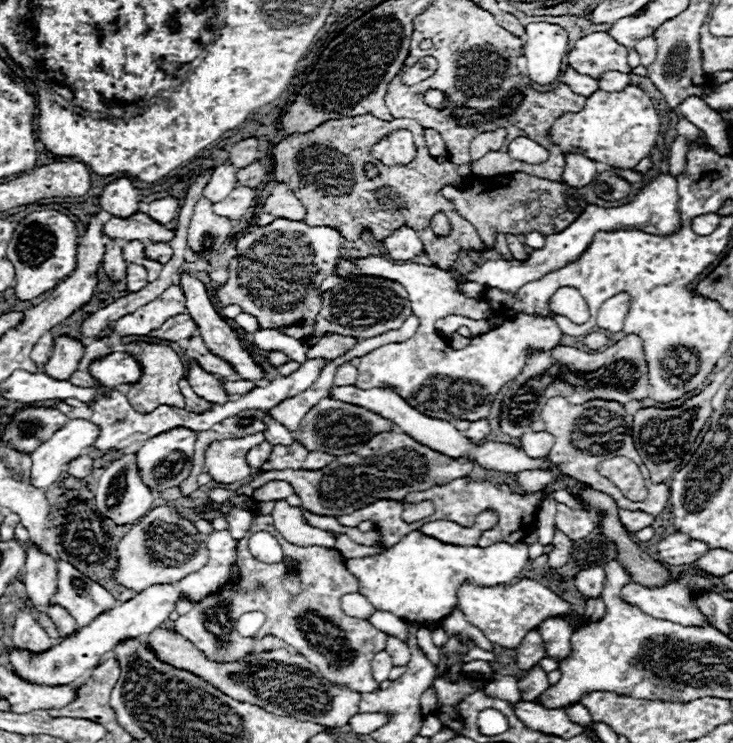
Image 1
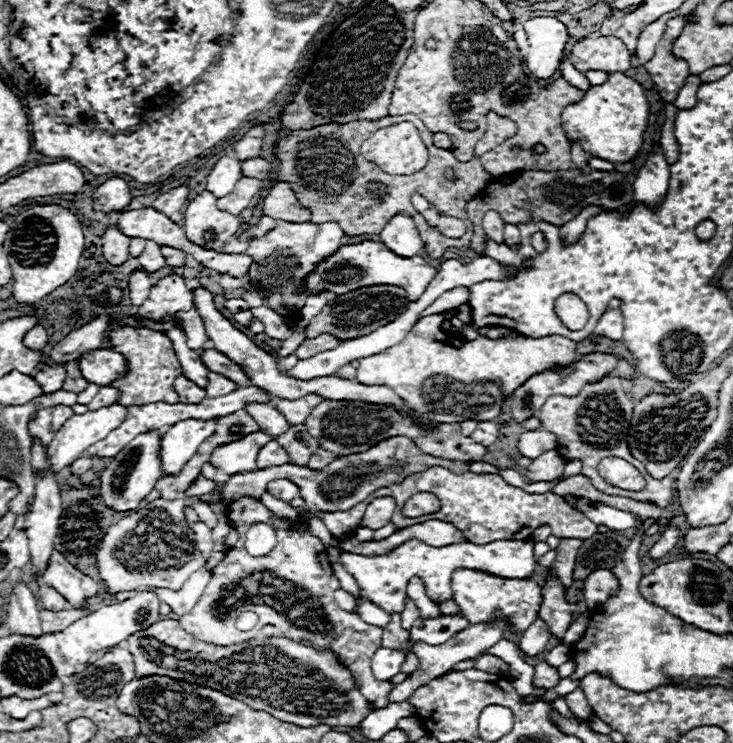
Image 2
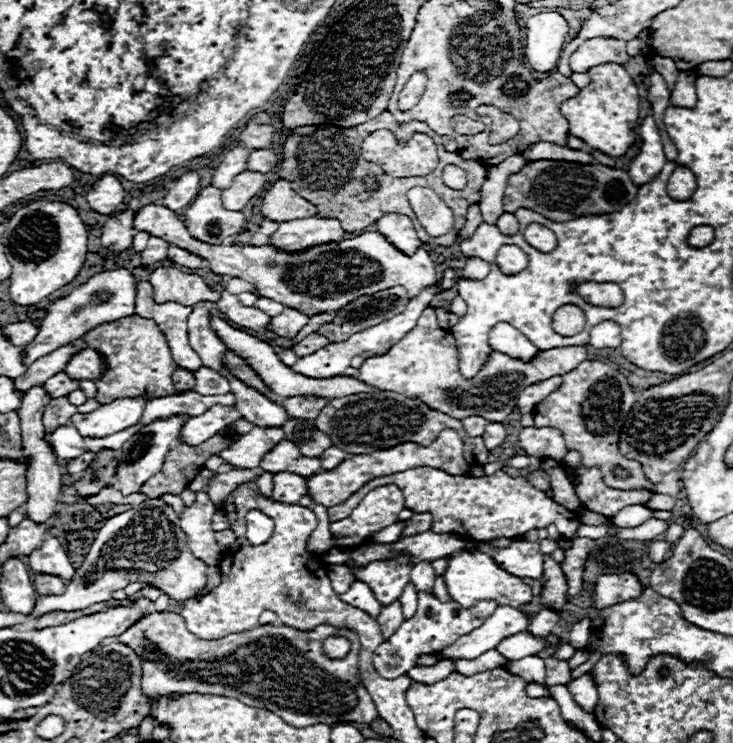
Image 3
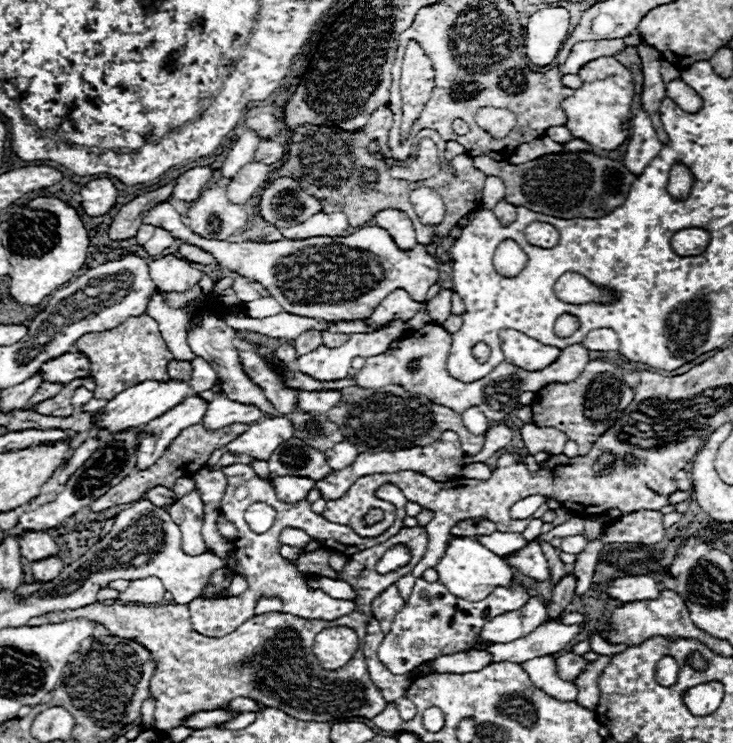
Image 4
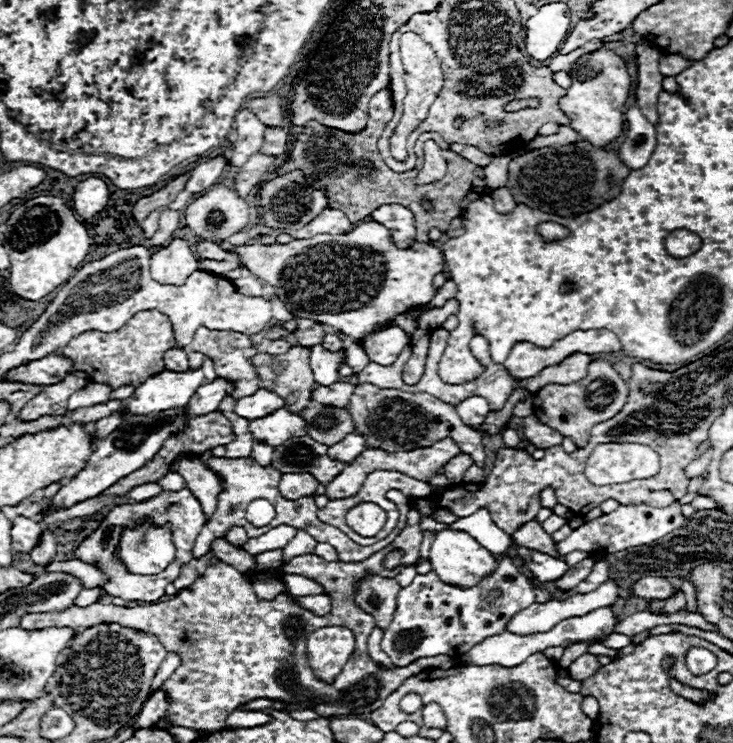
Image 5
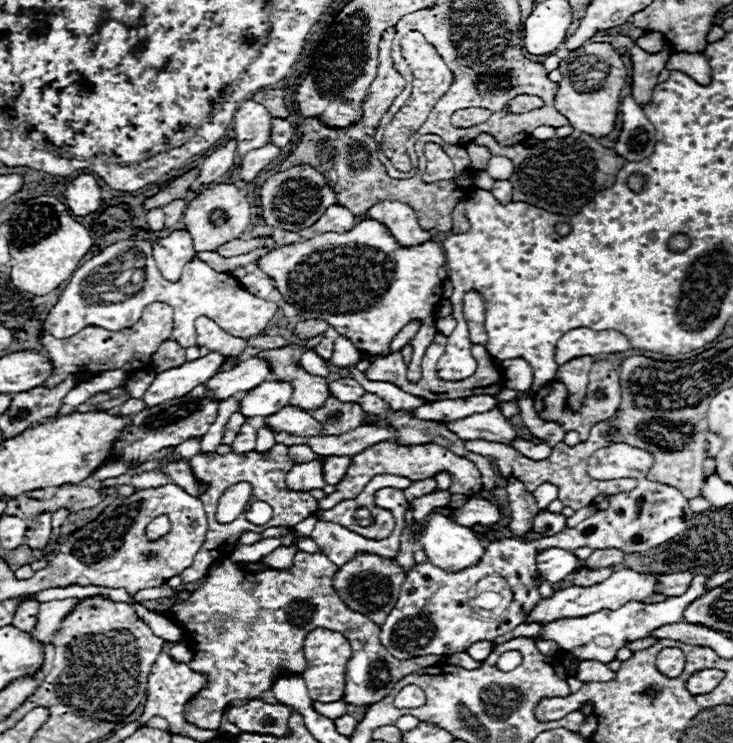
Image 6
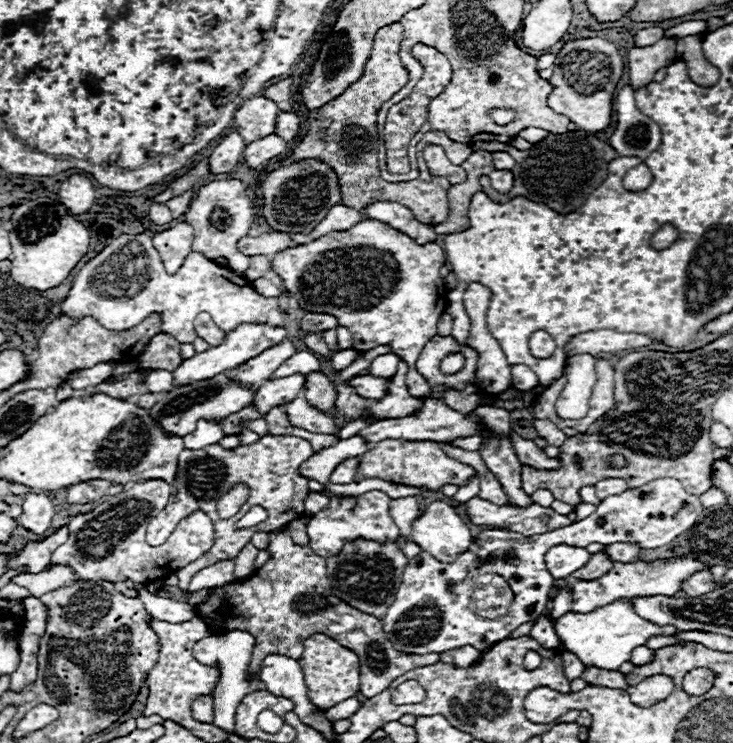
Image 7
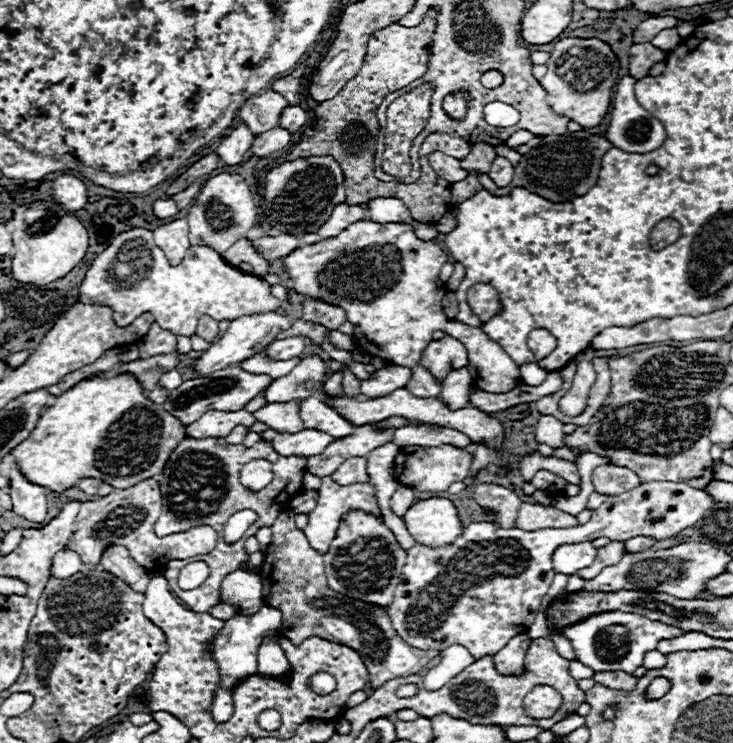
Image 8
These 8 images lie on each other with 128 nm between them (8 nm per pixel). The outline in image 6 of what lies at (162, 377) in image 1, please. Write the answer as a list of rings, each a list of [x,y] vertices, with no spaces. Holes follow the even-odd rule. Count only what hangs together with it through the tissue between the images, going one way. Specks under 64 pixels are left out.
[[[154,302],[144,308],[140,320],[132,328],[124,328],[118,332],[106,332],[102,328],[84,328],[82,332],[70,336],[68,340],[58,340],[54,336],[44,336],[42,346],[48,352],[50,362],[54,364],[54,372],[50,380],[46,380],[46,388],[60,384],[66,380],[68,374],[76,372],[92,372],[102,374],[108,370],[122,368],[126,372],[140,372],[150,368],[152,356],[160,348],[164,340],[170,340],[172,336],[172,308],[162,302]]]

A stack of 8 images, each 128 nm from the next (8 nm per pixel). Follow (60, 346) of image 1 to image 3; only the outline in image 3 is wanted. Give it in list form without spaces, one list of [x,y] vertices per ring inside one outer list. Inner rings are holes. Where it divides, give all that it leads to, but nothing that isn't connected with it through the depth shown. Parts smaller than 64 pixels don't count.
[[[36,384],[32,386],[24,400],[22,406],[18,410],[20,414],[20,426],[22,426],[22,440],[24,440],[24,458],[26,458],[26,492],[28,492],[28,500],[24,504],[26,516],[38,524],[52,520],[52,516],[56,514],[56,506],[58,506],[58,496],[60,496],[60,488],[62,488],[62,472],[60,472],[60,464],[58,458],[52,450],[52,446],[44,440],[44,426],[42,426],[42,412],[48,406],[50,396],[44,390],[44,384]]]

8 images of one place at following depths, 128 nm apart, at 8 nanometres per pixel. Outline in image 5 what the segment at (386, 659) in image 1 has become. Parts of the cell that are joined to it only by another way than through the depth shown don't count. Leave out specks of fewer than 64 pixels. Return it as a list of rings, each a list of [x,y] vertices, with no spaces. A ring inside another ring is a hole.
[[[504,554],[498,560],[498,568],[492,576],[482,580],[476,588],[460,590],[442,582],[434,572],[418,574],[414,582],[400,590],[398,608],[392,618],[392,624],[384,630],[380,648],[390,656],[392,664],[402,668],[412,664],[418,658],[432,658],[438,654],[462,656],[474,644],[482,642],[486,636],[502,634],[508,620],[528,608],[534,602],[532,584],[522,578],[518,566],[514,566],[514,554]],[[488,590],[500,590],[502,596],[494,606],[486,602]]]

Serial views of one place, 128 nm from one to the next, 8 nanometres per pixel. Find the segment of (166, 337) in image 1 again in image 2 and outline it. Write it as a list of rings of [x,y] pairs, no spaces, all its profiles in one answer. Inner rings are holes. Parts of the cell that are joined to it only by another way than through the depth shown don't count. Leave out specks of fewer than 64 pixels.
[[[190,308],[190,312],[178,312],[178,318],[182,320],[182,330],[186,332],[188,346],[194,348],[196,352],[202,352],[202,348],[206,348],[210,342],[206,338],[206,328],[198,312]]]

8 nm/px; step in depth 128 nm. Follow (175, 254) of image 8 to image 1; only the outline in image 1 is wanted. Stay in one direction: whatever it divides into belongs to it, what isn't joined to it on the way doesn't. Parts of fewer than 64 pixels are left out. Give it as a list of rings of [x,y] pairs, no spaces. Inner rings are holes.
[[[172,284],[158,296],[156,300],[140,306],[136,312],[122,316],[114,322],[112,334],[124,338],[124,336],[146,336],[154,328],[160,328],[168,318],[186,312],[184,306],[184,294],[180,286]]]

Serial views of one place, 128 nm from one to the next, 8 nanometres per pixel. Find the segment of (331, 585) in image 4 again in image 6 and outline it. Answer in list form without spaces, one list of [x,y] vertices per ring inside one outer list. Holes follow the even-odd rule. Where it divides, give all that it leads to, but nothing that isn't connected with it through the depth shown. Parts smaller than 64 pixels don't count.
[[[310,516],[304,522],[300,522],[298,526],[294,526],[294,538],[308,538],[312,534],[316,522],[318,522],[318,518],[316,516]],[[292,544],[292,546],[280,546],[274,552],[270,552],[268,556],[264,556],[262,562],[266,566],[270,566],[270,568],[289,569],[292,566],[293,557],[298,551],[299,549],[296,544]]]

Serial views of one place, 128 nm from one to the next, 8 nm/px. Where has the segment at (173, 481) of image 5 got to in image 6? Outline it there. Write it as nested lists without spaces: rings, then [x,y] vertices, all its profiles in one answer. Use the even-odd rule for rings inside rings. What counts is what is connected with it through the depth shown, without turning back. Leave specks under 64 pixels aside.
[[[144,472],[142,476],[118,476],[118,480],[106,480],[102,486],[122,486],[130,484],[134,488],[158,488],[164,484],[170,484],[170,476],[164,476],[162,472]]]

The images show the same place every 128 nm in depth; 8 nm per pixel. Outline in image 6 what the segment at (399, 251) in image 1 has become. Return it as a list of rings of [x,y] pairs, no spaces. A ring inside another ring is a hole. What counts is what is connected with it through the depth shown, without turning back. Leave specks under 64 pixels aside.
[[[398,200],[378,202],[376,206],[368,210],[368,218],[378,220],[380,224],[386,224],[386,228],[390,228],[392,236],[402,246],[416,246],[432,238],[428,230],[422,230],[418,226],[414,210],[408,204],[398,202]]]

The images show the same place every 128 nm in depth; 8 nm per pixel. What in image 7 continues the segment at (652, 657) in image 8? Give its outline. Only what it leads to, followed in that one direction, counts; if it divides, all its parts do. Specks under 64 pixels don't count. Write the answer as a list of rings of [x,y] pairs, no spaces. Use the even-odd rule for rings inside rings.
[[[638,646],[632,650],[630,662],[632,664],[646,664],[646,660],[652,660],[652,654],[654,654],[654,650],[648,650],[646,646]]]

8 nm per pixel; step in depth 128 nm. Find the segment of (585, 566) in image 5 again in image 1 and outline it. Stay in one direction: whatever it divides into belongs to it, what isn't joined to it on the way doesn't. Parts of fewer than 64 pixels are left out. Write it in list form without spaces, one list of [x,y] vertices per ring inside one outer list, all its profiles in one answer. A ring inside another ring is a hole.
[[[538,630],[528,632],[528,636],[522,640],[522,644],[516,650],[516,666],[524,672],[528,672],[532,666],[538,664],[538,660],[542,660],[546,656],[544,652],[544,644],[542,644],[542,636]]]

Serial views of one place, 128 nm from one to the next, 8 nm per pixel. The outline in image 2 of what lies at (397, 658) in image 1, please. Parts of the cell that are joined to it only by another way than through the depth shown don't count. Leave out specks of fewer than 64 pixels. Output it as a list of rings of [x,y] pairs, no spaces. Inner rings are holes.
[[[392,614],[390,624],[384,628],[382,646],[392,650],[408,650],[408,632],[400,626],[400,614]]]

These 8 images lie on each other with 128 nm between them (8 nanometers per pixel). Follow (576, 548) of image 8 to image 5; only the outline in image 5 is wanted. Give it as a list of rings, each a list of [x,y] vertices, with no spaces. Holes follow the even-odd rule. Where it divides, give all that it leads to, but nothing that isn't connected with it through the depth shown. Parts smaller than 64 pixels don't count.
[[[534,550],[532,556],[530,556],[528,568],[536,576],[536,580],[550,582],[550,580],[562,578],[564,572],[566,572],[566,568],[568,568],[568,564],[566,562],[558,562],[558,558],[552,558],[548,554],[542,554],[542,552]]]

